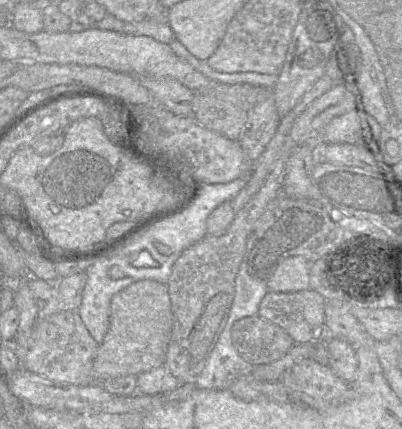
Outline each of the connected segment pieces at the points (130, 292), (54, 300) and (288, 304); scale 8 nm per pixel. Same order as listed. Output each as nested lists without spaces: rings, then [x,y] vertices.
[[[139,280],[116,293],[110,305],[110,324],[94,360],[94,371],[102,381],[106,378],[139,375],[164,365],[173,327],[173,314],[167,284],[154,280]]]
[[[80,271],[61,278],[54,284],[51,298],[46,301],[38,301],[41,302],[39,303],[38,320],[62,311],[78,310],[86,286],[86,274],[84,271]]]
[[[307,289],[291,293],[268,292],[260,302],[257,316],[278,325],[295,344],[334,338],[324,326],[326,300],[316,291]]]

